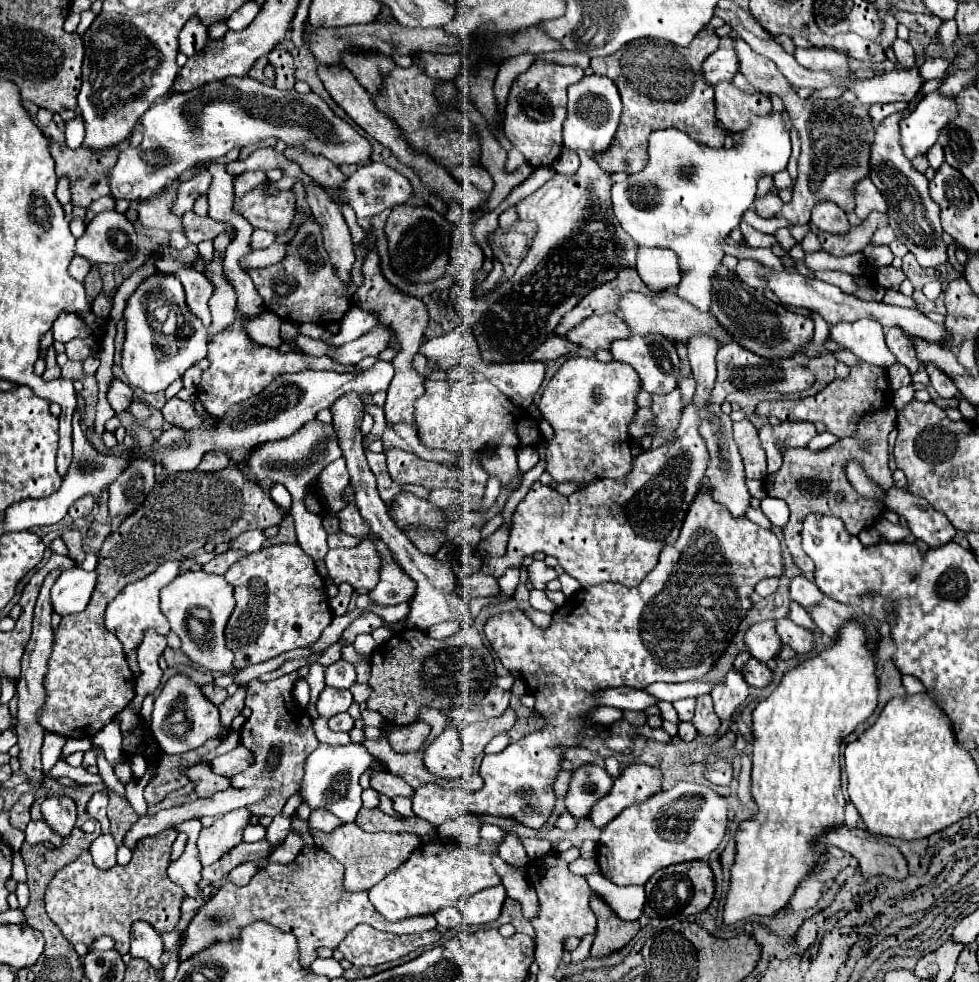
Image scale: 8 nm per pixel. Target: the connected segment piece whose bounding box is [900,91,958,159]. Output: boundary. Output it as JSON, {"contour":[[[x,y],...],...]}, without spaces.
{"contour":[[[940,91],[928,93],[918,103],[914,113],[900,121],[904,153],[910,159],[926,153],[938,141],[942,127],[946,127],[956,115],[958,115],[956,99],[944,97]]]}

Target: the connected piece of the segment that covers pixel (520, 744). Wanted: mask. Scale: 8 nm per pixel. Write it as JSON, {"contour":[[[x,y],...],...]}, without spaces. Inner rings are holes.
{"contour":[[[704,483],[704,489],[694,499],[686,515],[678,541],[660,553],[658,565],[642,579],[638,587],[628,589],[620,583],[600,583],[580,589],[552,613],[552,623],[548,629],[534,627],[534,623],[530,623],[530,619],[526,619],[518,609],[488,619],[484,631],[492,649],[498,653],[502,665],[508,671],[526,681],[528,691],[536,699],[534,711],[538,711],[546,725],[532,735],[510,743],[496,755],[484,755],[480,765],[484,789],[474,795],[458,793],[458,803],[454,803],[458,789],[442,789],[438,785],[422,785],[416,789],[412,797],[412,809],[420,819],[426,819],[438,827],[466,811],[474,815],[484,813],[494,817],[512,817],[530,829],[540,829],[554,809],[554,783],[556,775],[562,771],[566,751],[580,747],[578,733],[582,733],[582,729],[594,729],[594,735],[600,731],[600,727],[590,721],[590,711],[600,707],[594,699],[598,691],[622,685],[644,689],[656,681],[696,681],[716,665],[752,607],[750,595],[754,593],[756,583],[766,577],[780,577],[784,559],[780,541],[772,531],[766,531],[748,519],[734,519],[728,511],[722,511],[722,507],[718,507],[718,503],[714,503],[706,491],[710,491],[710,487]]]}

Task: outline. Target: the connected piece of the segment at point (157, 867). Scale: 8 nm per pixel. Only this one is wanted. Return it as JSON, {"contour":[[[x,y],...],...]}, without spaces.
{"contour":[[[162,831],[154,837],[144,837],[126,867],[114,865],[108,871],[94,867],[90,853],[84,851],[74,863],[64,865],[48,883],[44,895],[48,917],[70,943],[90,945],[94,939],[108,935],[114,939],[114,949],[120,955],[128,953],[128,935],[134,921],[150,923],[160,935],[174,931],[180,921],[178,911],[184,899],[182,887],[174,885],[166,875],[170,847],[176,835],[176,831]]]}

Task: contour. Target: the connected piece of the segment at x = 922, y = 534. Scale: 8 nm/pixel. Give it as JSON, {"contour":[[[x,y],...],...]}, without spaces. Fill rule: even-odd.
{"contour":[[[902,489],[902,495],[884,495],[886,509],[896,511],[900,517],[906,519],[912,535],[924,541],[928,547],[936,549],[954,539],[956,529],[948,523],[948,519],[934,511],[926,501],[912,495],[910,491]]]}

